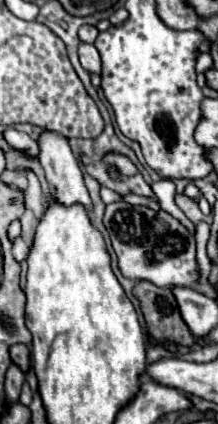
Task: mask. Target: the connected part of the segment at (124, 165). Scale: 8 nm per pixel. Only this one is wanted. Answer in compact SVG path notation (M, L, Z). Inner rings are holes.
M110 153L110 155L106 155L104 159L106 159L106 163L116 165L124 175L134 175L134 173L138 173L138 171L136 171L136 167L134 167L134 163L132 163L132 161L128 161L126 157L114 157L114 155Z

